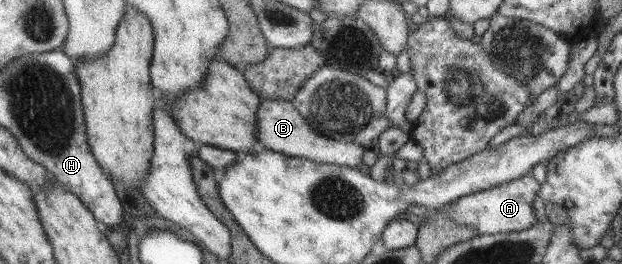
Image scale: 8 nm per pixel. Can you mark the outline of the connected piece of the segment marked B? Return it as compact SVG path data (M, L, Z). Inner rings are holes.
M260 98L256 112L256 139L259 142L259 148L285 153L289 157L303 157L303 159L309 159L314 163L339 165L347 168L359 168L362 164L363 151L367 149L367 147L355 143L335 141L332 138L318 135L290 101L269 98Z

